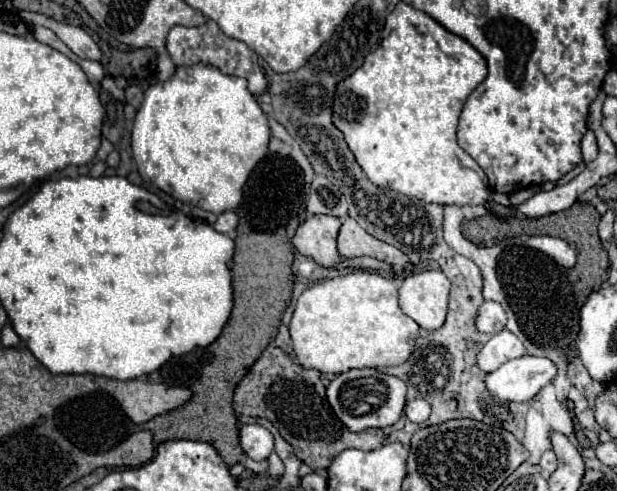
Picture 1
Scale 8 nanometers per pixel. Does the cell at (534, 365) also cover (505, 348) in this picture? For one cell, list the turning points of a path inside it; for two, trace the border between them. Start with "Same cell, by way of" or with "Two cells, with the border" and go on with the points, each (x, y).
Two cells, with the border (487, 373), (494, 372), (502, 364), (527, 354)

